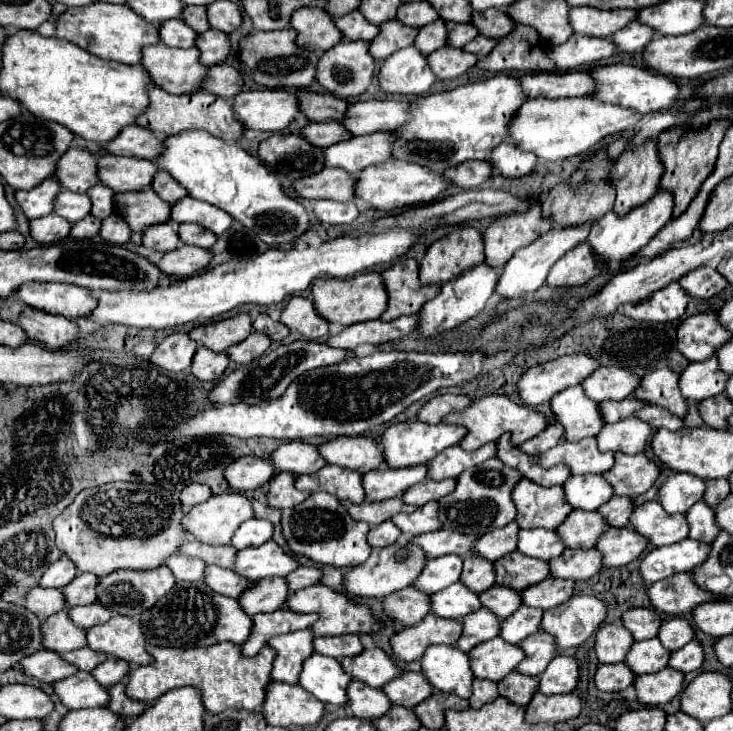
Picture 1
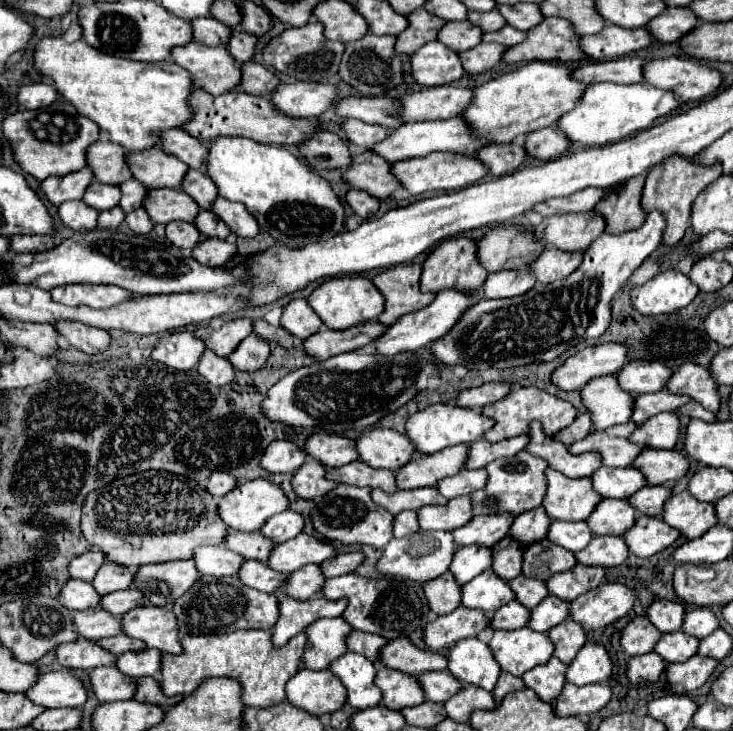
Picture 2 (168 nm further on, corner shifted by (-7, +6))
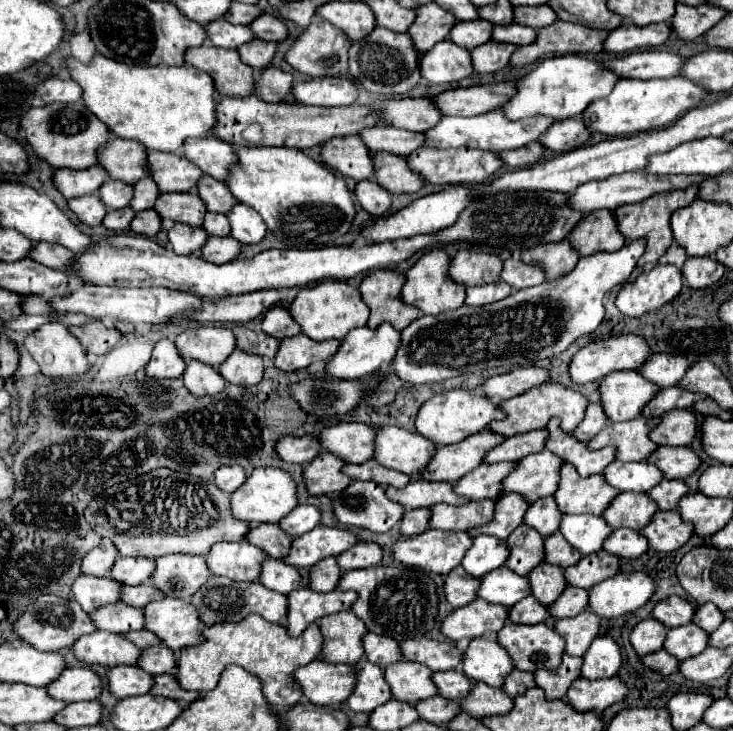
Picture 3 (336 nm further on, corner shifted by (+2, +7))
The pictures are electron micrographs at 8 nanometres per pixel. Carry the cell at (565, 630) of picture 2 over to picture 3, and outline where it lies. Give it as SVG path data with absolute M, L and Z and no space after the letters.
M584 611L572 619L558 619L554 627L566 639L566 653L582 655L586 653L594 637L598 637L600 617L592 611Z

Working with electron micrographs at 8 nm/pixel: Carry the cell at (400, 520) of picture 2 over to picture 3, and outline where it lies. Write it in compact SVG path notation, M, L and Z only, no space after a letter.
M410 509L404 513L402 523L400 523L400 531L408 537L412 535L420 535L424 531L428 531L430 527L430 517L432 511L430 509Z

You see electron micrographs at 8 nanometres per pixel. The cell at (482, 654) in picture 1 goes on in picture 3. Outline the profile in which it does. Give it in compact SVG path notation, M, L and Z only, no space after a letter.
M506 623L506 627L498 633L498 641L508 649L508 653L512 653L516 669L556 669L562 663L564 637L560 637L552 625Z

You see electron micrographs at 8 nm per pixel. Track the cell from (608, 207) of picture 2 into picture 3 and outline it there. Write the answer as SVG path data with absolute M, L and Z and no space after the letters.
M608 209L588 213L584 221L580 221L580 225L576 225L576 229L570 233L568 241L580 257L588 257L596 251L616 251L626 243L624 235L616 229L612 211Z

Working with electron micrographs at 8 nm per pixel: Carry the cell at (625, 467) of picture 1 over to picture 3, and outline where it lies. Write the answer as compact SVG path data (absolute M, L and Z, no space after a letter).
M658 447L648 463L660 467L666 479L686 479L700 467L702 459L690 447Z

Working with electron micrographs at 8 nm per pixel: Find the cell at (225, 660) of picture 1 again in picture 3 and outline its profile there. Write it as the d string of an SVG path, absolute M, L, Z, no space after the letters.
M252 613L246 619L238 623L224 623L224 625L212 625L204 631L206 641L196 647L184 647L178 655L178 671L176 677L184 689L206 693L214 689L220 681L222 671L228 665L240 665L250 673L256 673L264 683L264 695L268 703L272 703L276 709L286 709L296 705L302 699L302 689L298 683L294 683L292 673L316 659L324 645L324 635L320 631L320 625L310 625L300 637L290 637L286 625L270 623L264 617Z

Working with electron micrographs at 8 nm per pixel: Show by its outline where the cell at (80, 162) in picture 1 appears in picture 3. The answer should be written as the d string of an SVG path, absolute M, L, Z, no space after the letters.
M112 139L98 151L100 165L108 169L112 179L120 179L124 183L134 183L132 179L144 179L148 175L148 159L146 149L140 141L128 139Z

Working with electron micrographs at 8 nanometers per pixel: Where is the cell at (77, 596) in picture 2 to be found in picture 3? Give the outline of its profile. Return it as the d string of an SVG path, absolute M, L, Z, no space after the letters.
M80 575L72 585L72 593L74 593L74 599L82 605L82 609L86 613L92 613L108 603L120 601L122 587L124 583L114 581L110 577Z

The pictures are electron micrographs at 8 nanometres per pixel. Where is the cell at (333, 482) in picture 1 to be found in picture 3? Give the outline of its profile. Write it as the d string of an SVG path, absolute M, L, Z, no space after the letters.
M376 459L372 461L366 461L362 465L346 465L344 467L344 473L350 475L352 479L364 479L364 481L376 481L380 485L386 485L386 487L396 487L396 489L404 489L408 483L410 483L410 475L406 473L400 473L400 471L394 471L394 469L388 469L384 465L380 465Z

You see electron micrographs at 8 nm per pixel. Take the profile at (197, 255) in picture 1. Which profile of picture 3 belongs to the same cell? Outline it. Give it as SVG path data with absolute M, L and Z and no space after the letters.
M210 237L204 243L202 249L202 257L210 263L222 265L222 263L230 263L232 259L236 259L242 253L242 243L236 241L234 237Z

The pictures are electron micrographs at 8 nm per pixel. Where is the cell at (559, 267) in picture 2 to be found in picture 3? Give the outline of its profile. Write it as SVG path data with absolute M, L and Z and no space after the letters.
M506 259L500 279L504 283L508 283L514 291L518 291L518 289L526 289L526 287L544 283L544 273L540 273L540 269L536 269L536 265L524 265L522 261Z

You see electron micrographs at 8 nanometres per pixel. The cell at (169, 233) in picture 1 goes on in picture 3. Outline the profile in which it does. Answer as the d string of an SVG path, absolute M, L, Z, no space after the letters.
M176 223L168 231L168 239L172 243L174 253L178 253L178 255L192 255L194 251L202 249L204 241L208 239L208 233L206 233L204 227L192 227L192 225Z

